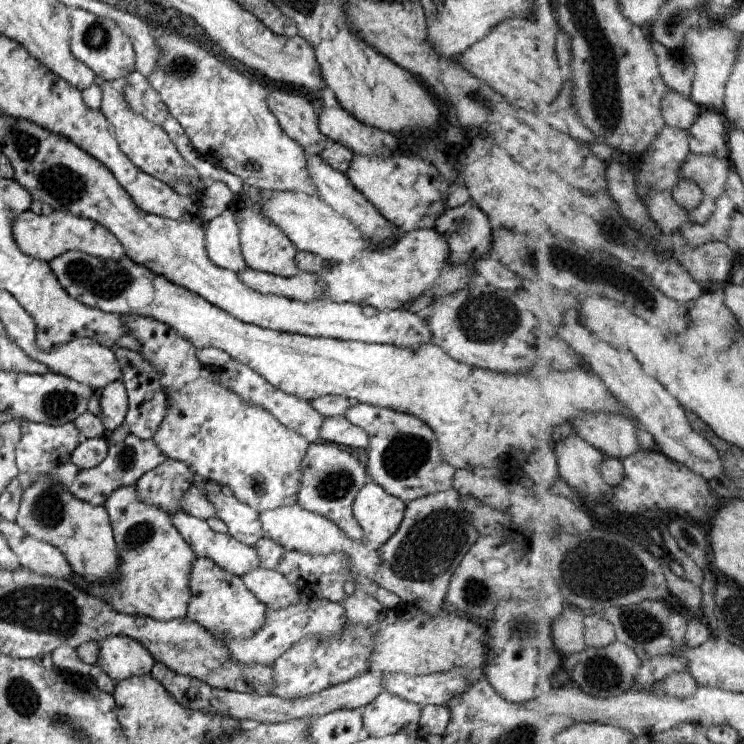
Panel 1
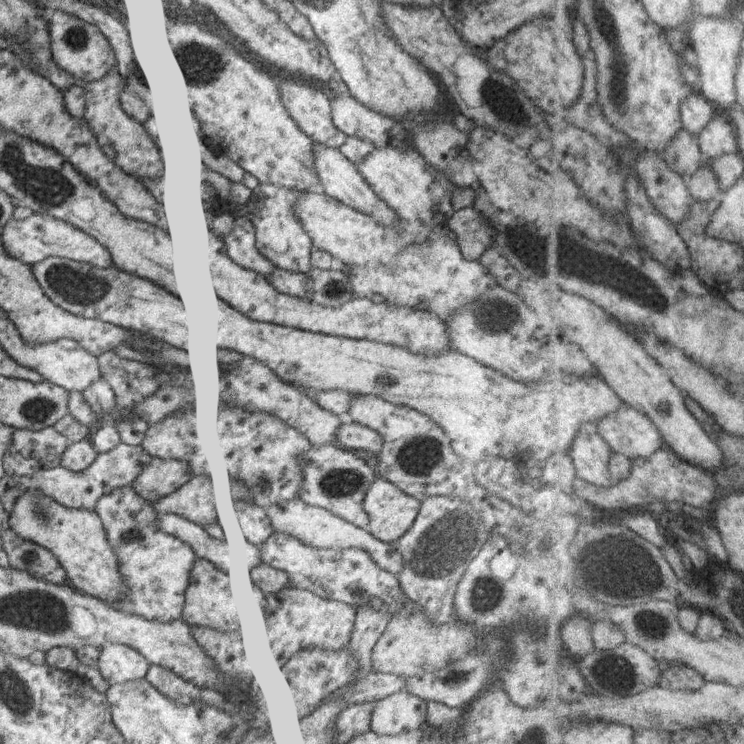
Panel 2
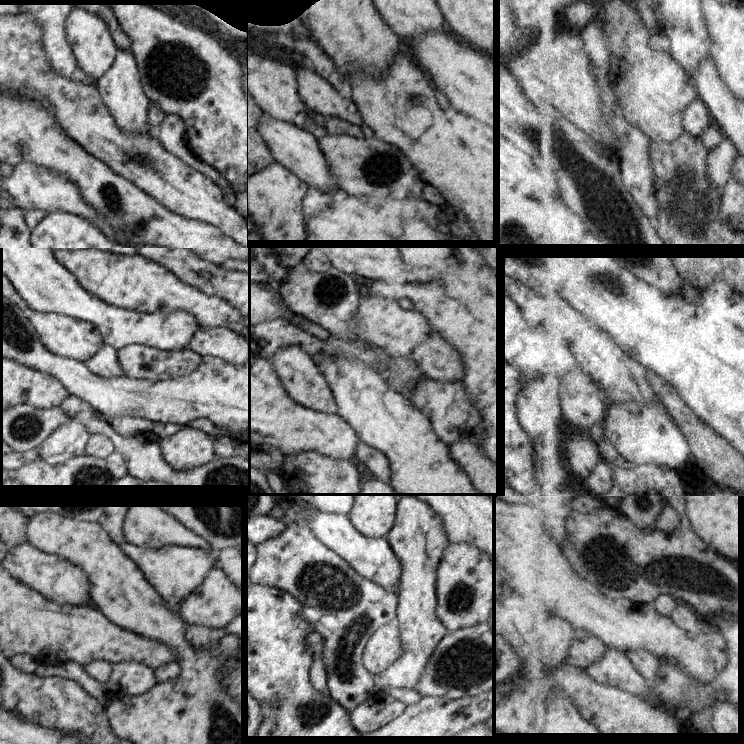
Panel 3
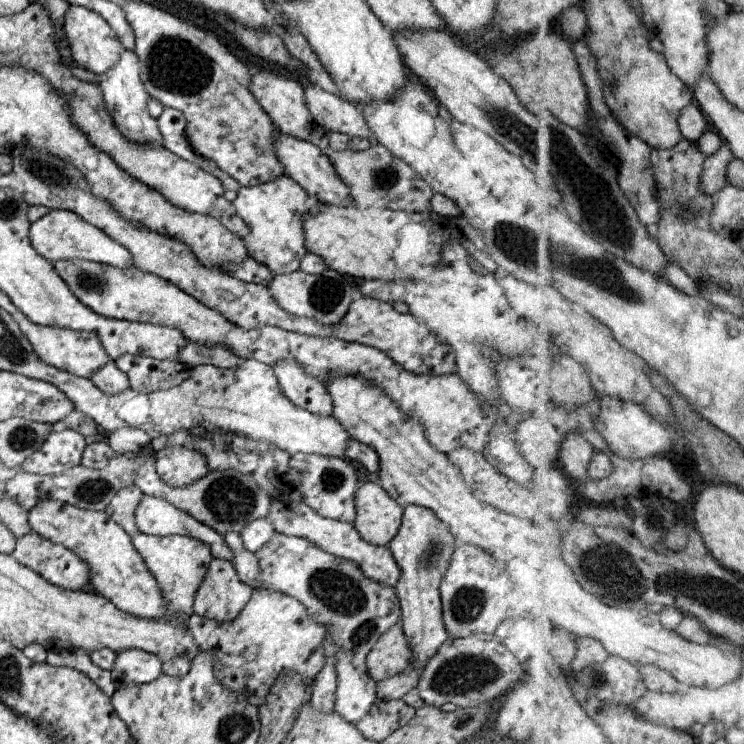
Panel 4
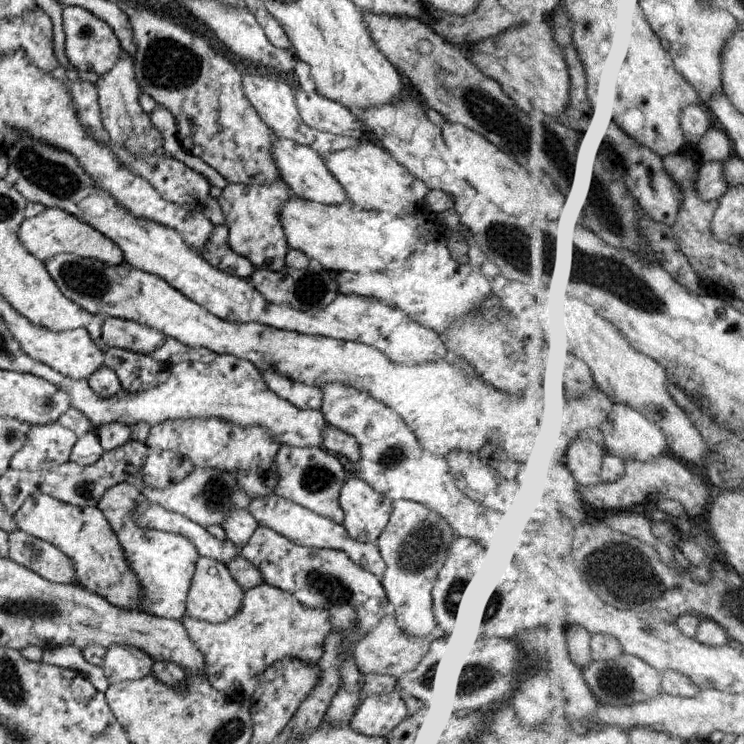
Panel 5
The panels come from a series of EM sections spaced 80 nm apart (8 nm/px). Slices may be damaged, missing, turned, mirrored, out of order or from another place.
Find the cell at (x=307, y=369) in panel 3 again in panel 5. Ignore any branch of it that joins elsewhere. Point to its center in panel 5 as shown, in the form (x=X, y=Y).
(x=303, y=396)

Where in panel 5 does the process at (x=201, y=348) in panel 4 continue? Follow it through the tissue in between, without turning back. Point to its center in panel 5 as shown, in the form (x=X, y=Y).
(x=171, y=352)

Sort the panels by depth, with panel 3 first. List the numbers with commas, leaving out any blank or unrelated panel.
3, 4, 5, 2, 1

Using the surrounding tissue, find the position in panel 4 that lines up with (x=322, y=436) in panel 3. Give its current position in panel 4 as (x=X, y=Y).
(x=319, y=440)

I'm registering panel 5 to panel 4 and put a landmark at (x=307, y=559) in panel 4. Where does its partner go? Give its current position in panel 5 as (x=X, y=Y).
(x=296, y=556)

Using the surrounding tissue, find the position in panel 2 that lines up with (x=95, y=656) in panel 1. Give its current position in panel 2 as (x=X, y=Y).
(x=90, y=657)

